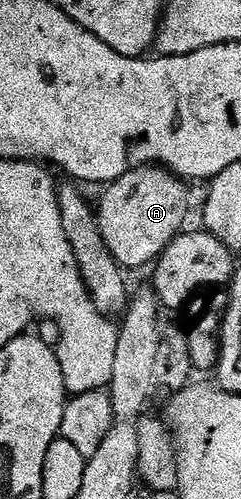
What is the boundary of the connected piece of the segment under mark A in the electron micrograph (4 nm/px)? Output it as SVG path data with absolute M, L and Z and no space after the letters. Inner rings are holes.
M138 166L136 170L125 172L116 182L110 183L107 190L97 202L97 217L99 231L109 248L109 252L119 262L120 266L128 271L135 270L138 266L150 267L162 254L163 249L172 242L184 229L187 222L187 209L191 206L191 198L187 195L188 183L179 175L170 170L157 166Z

